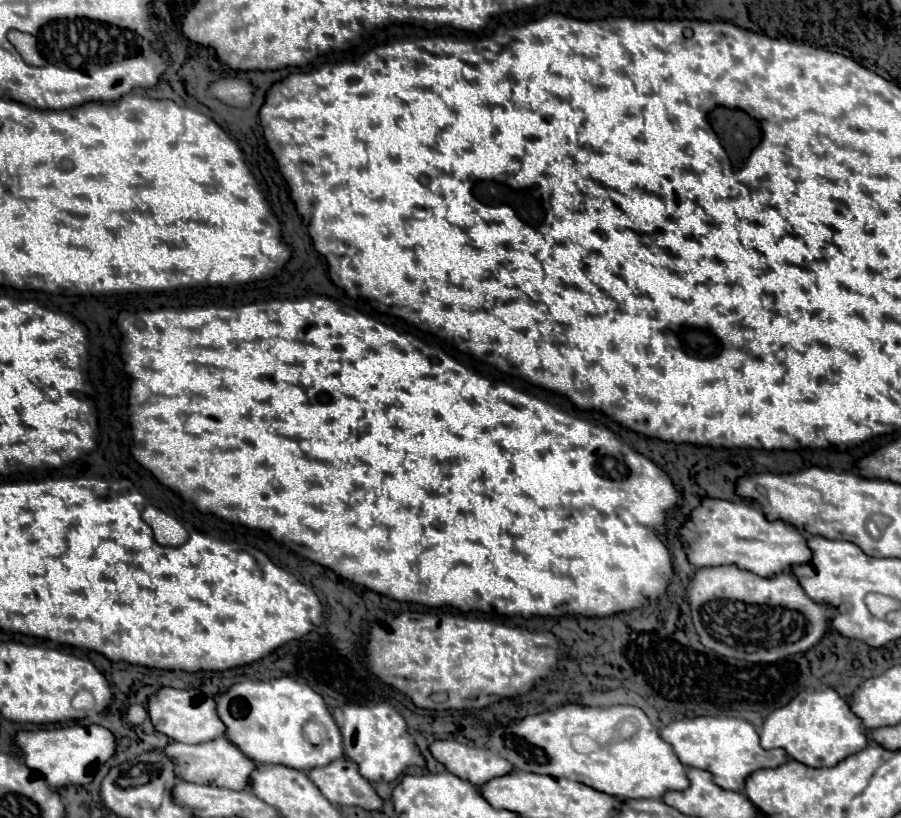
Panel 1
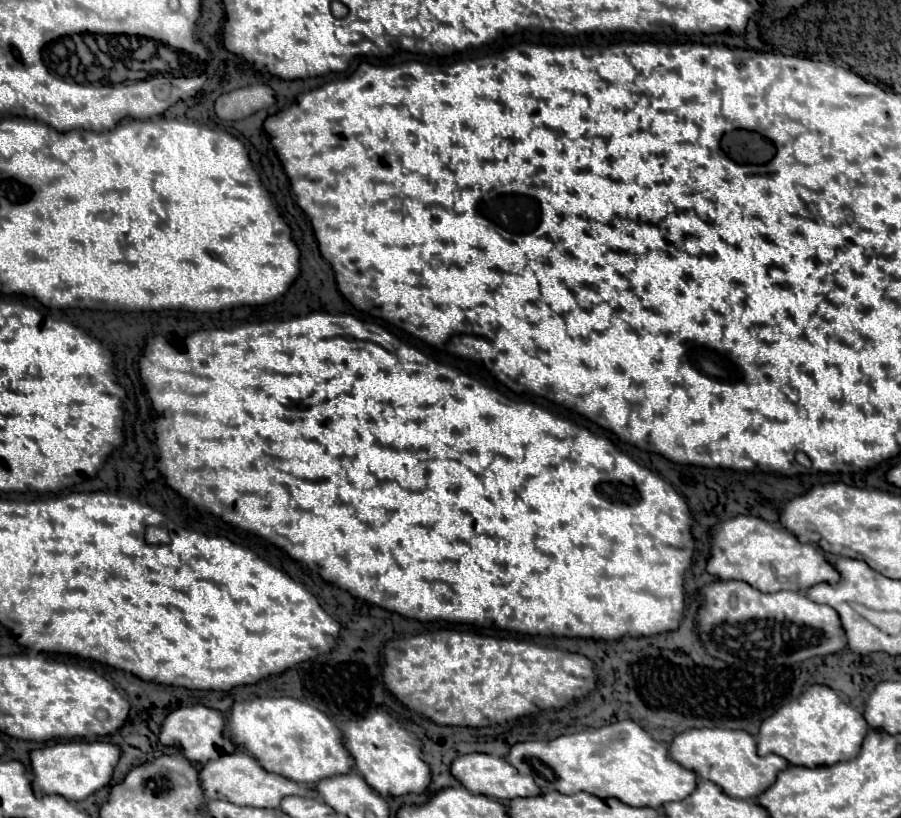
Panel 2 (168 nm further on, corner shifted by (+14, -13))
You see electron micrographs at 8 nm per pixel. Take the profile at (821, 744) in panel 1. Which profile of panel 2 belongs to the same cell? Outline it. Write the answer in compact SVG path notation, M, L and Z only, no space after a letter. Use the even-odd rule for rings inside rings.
M810 685L800 697L782 705L772 717L768 717L758 735L758 755L776 753L800 767L834 765L838 761L850 761L858 755L868 723L864 715L844 703L838 693L828 685Z

